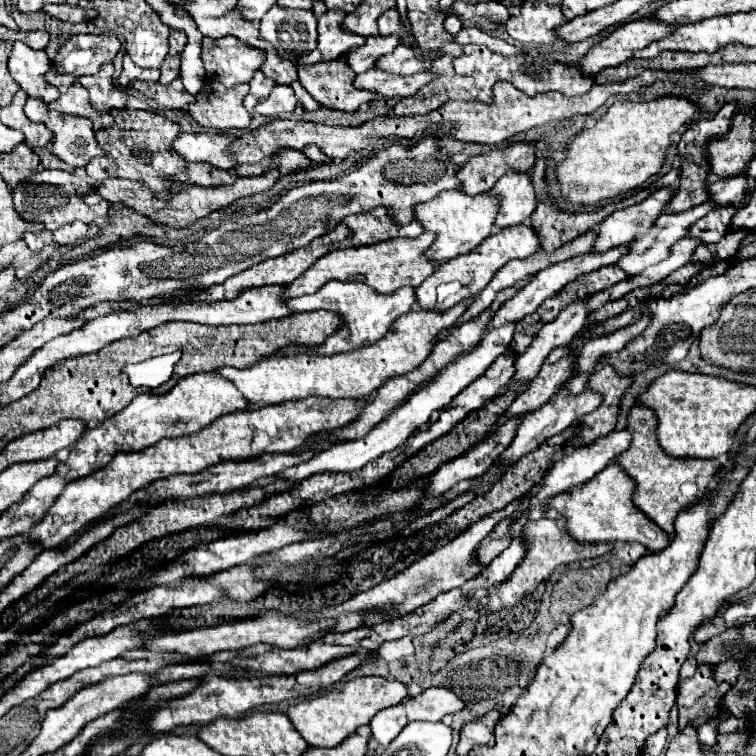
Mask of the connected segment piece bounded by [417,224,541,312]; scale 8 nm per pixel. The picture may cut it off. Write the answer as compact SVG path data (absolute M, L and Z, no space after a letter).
M517 224L511 228L503 228L495 234L491 234L489 238L485 238L485 242L475 248L473 252L465 254L465 256L457 256L445 264L441 264L441 268L437 268L437 272L433 272L433 276L429 276L419 288L417 288L417 302L423 310L435 310L435 312L443 312L443 304L437 302L437 292L435 288L439 284L451 282L451 280L461 280L463 286L463 294L461 296L477 296L477 292L481 292L481 288L485 288L485 284L489 284L489 280L493 278L493 272L501 270L509 260L515 258L527 258L533 252L537 252L541 248L539 244L539 236L533 228L529 228L527 224Z

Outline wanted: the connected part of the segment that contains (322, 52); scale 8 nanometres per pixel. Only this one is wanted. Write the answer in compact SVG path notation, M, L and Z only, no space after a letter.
M329 10L319 18L317 48L305 56L299 56L299 66L337 60L349 50L365 44L363 36L343 30L343 18L345 18L345 12L339 12L339 10Z

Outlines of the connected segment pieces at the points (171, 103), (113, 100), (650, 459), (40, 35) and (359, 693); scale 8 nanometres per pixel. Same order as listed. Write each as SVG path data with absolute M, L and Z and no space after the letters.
M179 78L173 80L173 82L167 84L167 86L163 86L161 82L149 84L149 82L137 80L137 82L131 84L131 88L137 90L137 92L143 92L147 98L159 102L161 106L165 106L165 108L169 108L169 110L187 110L189 104L195 100L193 94L185 92L185 88L183 88L183 84L181 84Z
M105 64L97 76L81 76L79 84L87 88L93 108L109 112L111 108L125 108L127 94L113 82L113 64Z
M641 404L631 408L627 416L627 428L633 432L633 444L625 454L617 456L615 462L637 482L637 490L633 496L635 504L669 536L673 536L677 514L681 514L707 494L709 482L719 472L721 464L719 460L673 458L665 454L657 444L657 416L653 410L649 410L649 406Z
M15 32L15 40L25 42L33 50L45 50L49 44L49 32Z
M365 676L351 680L341 686L341 690L331 690L317 698L305 698L299 704L289 708L289 718L295 726L295 730L303 736L303 740L309 746L319 748L335 748L339 746L347 736L355 734L359 726L365 726L371 722L371 718L389 706L401 704L409 696L407 686L397 680L387 680L379 676Z

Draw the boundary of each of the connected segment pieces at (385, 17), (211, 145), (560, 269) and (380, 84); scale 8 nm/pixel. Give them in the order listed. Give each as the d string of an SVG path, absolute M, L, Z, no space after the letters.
M387 10L377 18L377 26L379 26L379 34L393 34L393 32L401 32L401 24L397 20L397 10Z
M193 132L179 134L173 140L173 150L187 162L207 162L215 168L231 170L233 158L225 156L225 150L233 144L235 136L227 132Z
M629 246L609 248L607 252L587 252L587 254L581 254L581 256L569 258L569 260L565 260L565 262L551 264L549 268L545 268L545 270L541 270L537 276L533 276L533 280L531 280L525 288L521 288L521 292L517 292L511 300L507 300L507 302L499 308L499 312L493 316L493 320L491 320L489 328L493 328L493 326L505 326L505 322L521 320L523 316L531 314L539 304L543 304L543 300L547 300L547 298L551 298L551 296L555 296L555 294L557 294L565 284L573 282L577 276L587 274L587 272L593 272L593 270L597 270L597 268L601 268L601 266L617 264L617 260L619 260L621 256L625 256L625 252L629 252Z
M373 68L373 72L357 74L353 84L355 88L375 90L379 98L407 98L407 96L413 96L423 86L427 86L433 78L435 74L429 70L413 76L397 76L397 74L389 74Z

